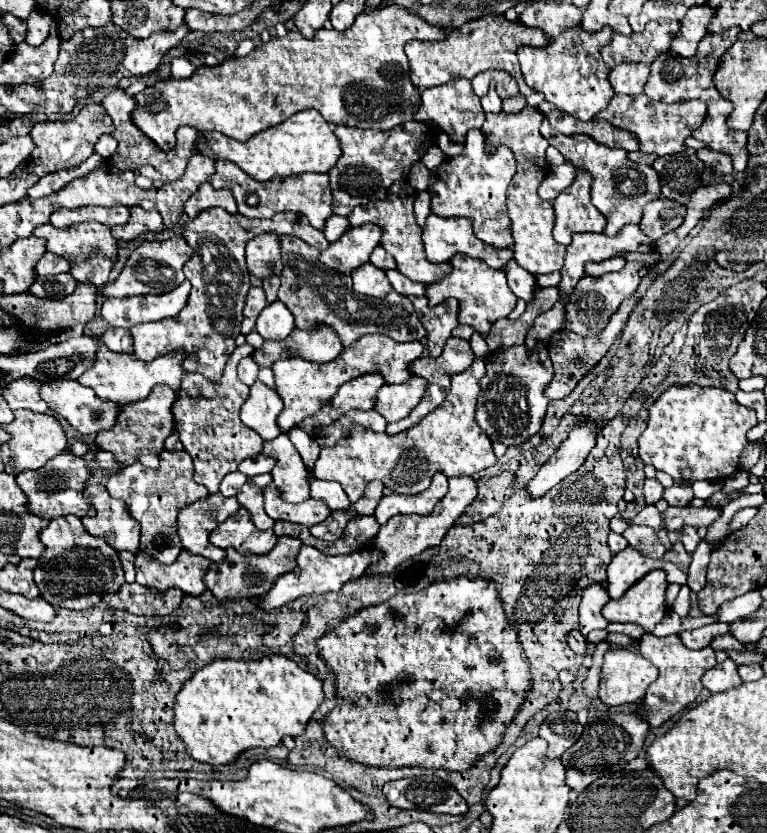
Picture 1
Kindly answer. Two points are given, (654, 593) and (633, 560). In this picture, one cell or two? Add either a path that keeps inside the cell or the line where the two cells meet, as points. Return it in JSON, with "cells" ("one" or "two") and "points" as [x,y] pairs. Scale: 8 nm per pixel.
{"cells":"two","points":[[623,596],[626,590],[630,589],[630,586],[635,585],[636,582],[640,581],[640,578],[648,575],[652,570],[663,570],[669,583]]}

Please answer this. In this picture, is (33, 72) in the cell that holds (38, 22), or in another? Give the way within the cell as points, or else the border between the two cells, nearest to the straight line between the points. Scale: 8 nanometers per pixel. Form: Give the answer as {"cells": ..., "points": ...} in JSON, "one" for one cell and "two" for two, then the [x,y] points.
{"cells":"two","points":[[25,41],[30,46],[40,47],[48,39],[48,36],[51,33]]}

